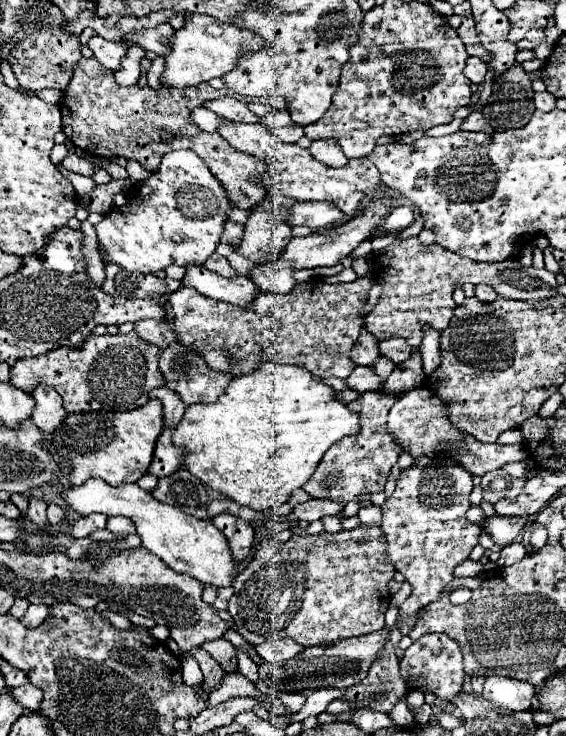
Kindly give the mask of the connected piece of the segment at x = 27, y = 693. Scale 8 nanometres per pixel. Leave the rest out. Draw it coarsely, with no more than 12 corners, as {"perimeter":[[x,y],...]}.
{"perimeter":[[33,683],[15,687],[13,695],[23,707],[37,711],[43,699]]}

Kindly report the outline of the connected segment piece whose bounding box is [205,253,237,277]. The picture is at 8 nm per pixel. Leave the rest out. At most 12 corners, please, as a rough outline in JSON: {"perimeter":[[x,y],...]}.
{"perimeter":[[217,253],[205,261],[205,267],[223,275],[235,277],[233,267]]}

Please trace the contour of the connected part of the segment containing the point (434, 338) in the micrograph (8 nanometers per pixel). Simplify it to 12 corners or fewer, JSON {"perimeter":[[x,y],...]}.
{"perimeter":[[425,327],[417,351],[425,375],[439,365],[439,331]]}

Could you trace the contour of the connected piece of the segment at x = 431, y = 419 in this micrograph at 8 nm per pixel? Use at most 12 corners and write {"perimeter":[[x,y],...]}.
{"perimeter":[[427,387],[401,395],[387,431],[413,459],[457,459],[473,477],[527,459],[457,431]]}

